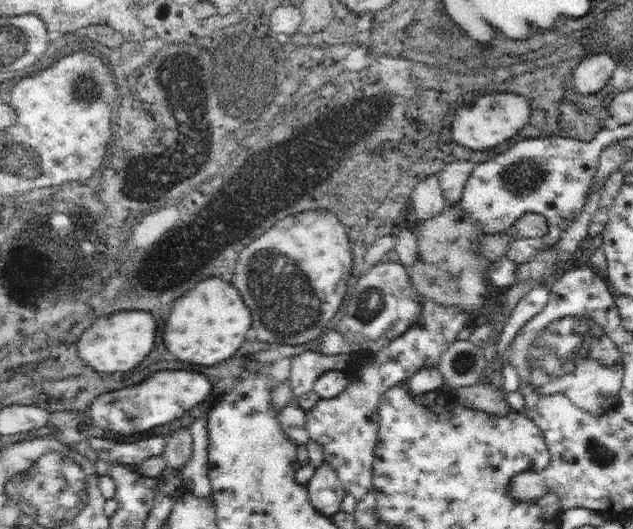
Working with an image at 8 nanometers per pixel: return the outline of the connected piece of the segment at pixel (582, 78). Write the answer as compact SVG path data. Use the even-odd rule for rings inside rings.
M589 56L574 68L576 90L580 94L594 94L604 89L612 78L616 62L610 56Z

